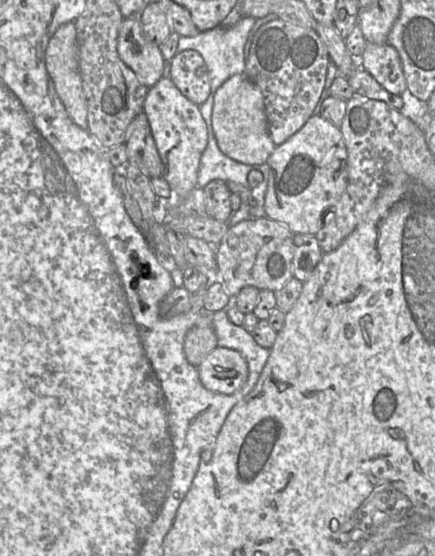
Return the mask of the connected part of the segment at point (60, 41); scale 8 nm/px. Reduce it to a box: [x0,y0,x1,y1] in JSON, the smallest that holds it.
[45,24,87,127]

